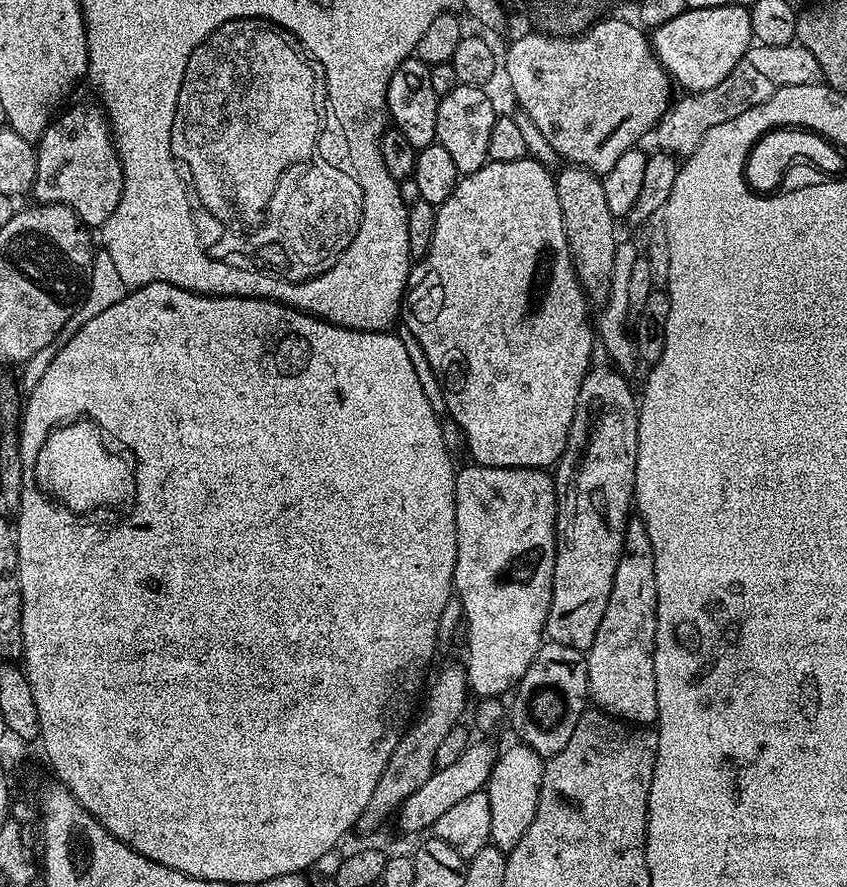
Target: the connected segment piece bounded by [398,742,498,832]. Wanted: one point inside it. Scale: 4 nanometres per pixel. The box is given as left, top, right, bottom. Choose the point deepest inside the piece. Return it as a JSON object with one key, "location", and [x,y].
{"location":[446,786]}

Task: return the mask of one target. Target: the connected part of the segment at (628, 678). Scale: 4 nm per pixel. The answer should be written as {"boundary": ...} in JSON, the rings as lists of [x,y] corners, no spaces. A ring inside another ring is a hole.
{"boundary":[[[632,518],[624,531],[624,545],[618,570],[614,570],[610,602],[606,606],[606,614],[602,614],[598,634],[594,634],[594,642],[588,647],[586,659],[591,703],[599,711],[637,726],[655,725],[658,714],[652,657],[656,649],[657,602],[654,546],[650,546],[646,526],[639,518]]]}

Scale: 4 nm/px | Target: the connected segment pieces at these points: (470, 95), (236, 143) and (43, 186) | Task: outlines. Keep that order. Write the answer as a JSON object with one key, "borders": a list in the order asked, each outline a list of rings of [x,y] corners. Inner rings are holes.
{"borders":[[[[459,83],[454,90],[450,90],[450,94],[439,97],[436,143],[446,146],[454,166],[462,174],[478,170],[483,164],[489,163],[490,129],[494,127],[498,109],[484,91],[483,87],[475,84]]],[[[231,20],[218,26],[206,39],[190,54],[188,65],[188,84],[184,84],[184,96],[181,97],[180,116],[176,117],[177,135],[176,152],[184,156],[184,167],[187,175],[196,177],[209,193],[214,196],[222,194],[222,212],[225,216],[232,216],[232,220],[256,220],[260,216],[260,208],[268,204],[268,192],[272,192],[272,184],[276,184],[276,176],[280,176],[280,168],[284,164],[292,164],[292,160],[300,160],[300,156],[308,156],[308,148],[312,148],[312,140],[316,140],[316,124],[320,124],[320,112],[324,104],[322,91],[323,80],[320,80],[320,68],[310,62],[310,56],[304,51],[300,41],[289,33],[258,20]]],[[[76,104],[61,111],[41,134],[35,145],[36,177],[31,191],[41,204],[65,204],[92,230],[99,229],[114,214],[124,189],[112,124],[104,117],[105,109],[96,104]]]]}

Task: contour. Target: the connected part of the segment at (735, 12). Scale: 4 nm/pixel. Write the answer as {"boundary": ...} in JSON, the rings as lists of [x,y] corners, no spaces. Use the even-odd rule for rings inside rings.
{"boundary":[[[734,2],[726,6],[710,6],[710,10],[688,8],[678,14],[678,18],[666,22],[666,26],[651,29],[650,39],[660,65],[688,94],[718,86],[754,44],[748,9]]]}

